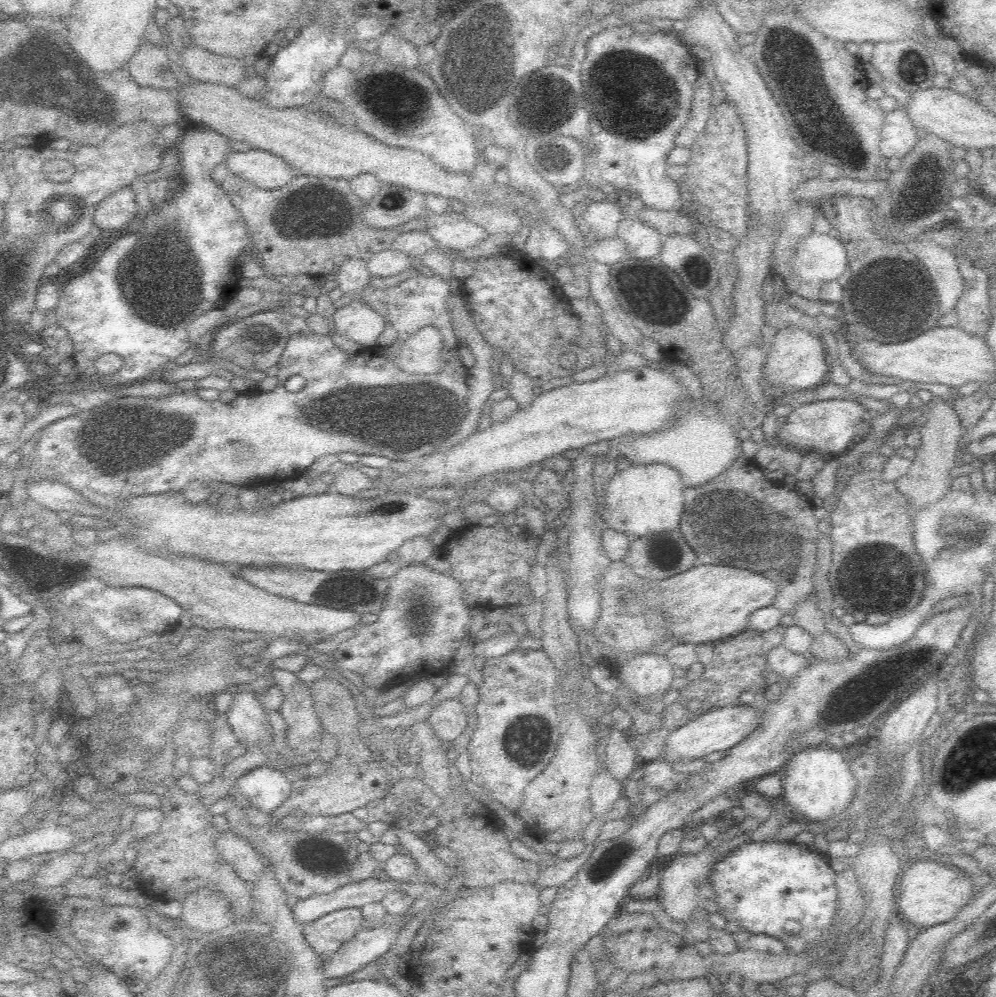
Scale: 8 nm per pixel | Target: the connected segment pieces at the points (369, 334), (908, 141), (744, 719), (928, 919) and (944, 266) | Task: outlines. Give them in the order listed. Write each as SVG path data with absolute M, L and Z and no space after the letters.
M361 300L340 303L332 317L337 332L359 348L377 344L386 325L384 318Z
M892 110L886 114L886 122L882 128L882 154L888 150L888 156L900 160L912 150L912 146L918 142L916 130L912 128L912 122L908 118L906 110Z
M726 706L716 708L695 720L674 730L661 746L660 760L668 764L682 764L698 758L706 758L708 754L730 750L735 744L742 742L760 725L764 709L752 706Z
M918 860L914 866L910 866L900 880L900 890L902 894L898 896L897 913L908 920L908 924L916 924L922 928L936 926L952 920L954 916L962 910L972 898L973 892L978 888L974 876L960 867L944 862L930 862L930 860Z
M919 236L911 238L905 243L905 247L916 255L924 269L930 273L940 312L948 314L954 310L964 289L954 250L941 248L932 240L921 242Z

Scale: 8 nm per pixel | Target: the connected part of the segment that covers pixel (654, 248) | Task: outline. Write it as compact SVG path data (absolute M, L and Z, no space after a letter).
M626 216L620 222L616 234L626 242L628 254L634 258L640 258L640 260L646 260L648 254L650 254L650 258L656 256L662 248L660 234L654 230L654 227L642 224L640 220L634 220L630 216Z

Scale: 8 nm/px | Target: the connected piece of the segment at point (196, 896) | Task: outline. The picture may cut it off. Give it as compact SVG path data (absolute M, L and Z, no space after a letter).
M200 888L182 902L178 917L186 928L216 932L234 922L234 911L230 899L223 892Z

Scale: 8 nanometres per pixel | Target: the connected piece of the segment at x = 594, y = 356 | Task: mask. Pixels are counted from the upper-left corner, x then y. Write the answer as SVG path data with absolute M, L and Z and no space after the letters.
M500 246L490 256L482 256L478 264L478 272L474 276L468 276L462 280L462 296L466 296L470 308L473 310L475 327L482 333L485 342L499 351L501 358L515 364L526 372L537 384L546 383L554 378L564 378L570 375L570 368L564 368L559 360L564 356L570 356L574 360L574 374L590 368L596 361L608 358L607 347L581 348L575 344L580 336L580 323L578 317L570 310L569 299L566 300L562 288L556 284L556 280L548 274L548 280L540 280L532 274L532 268L536 268L536 262L530 258L524 258L518 252L512 252L506 246Z

